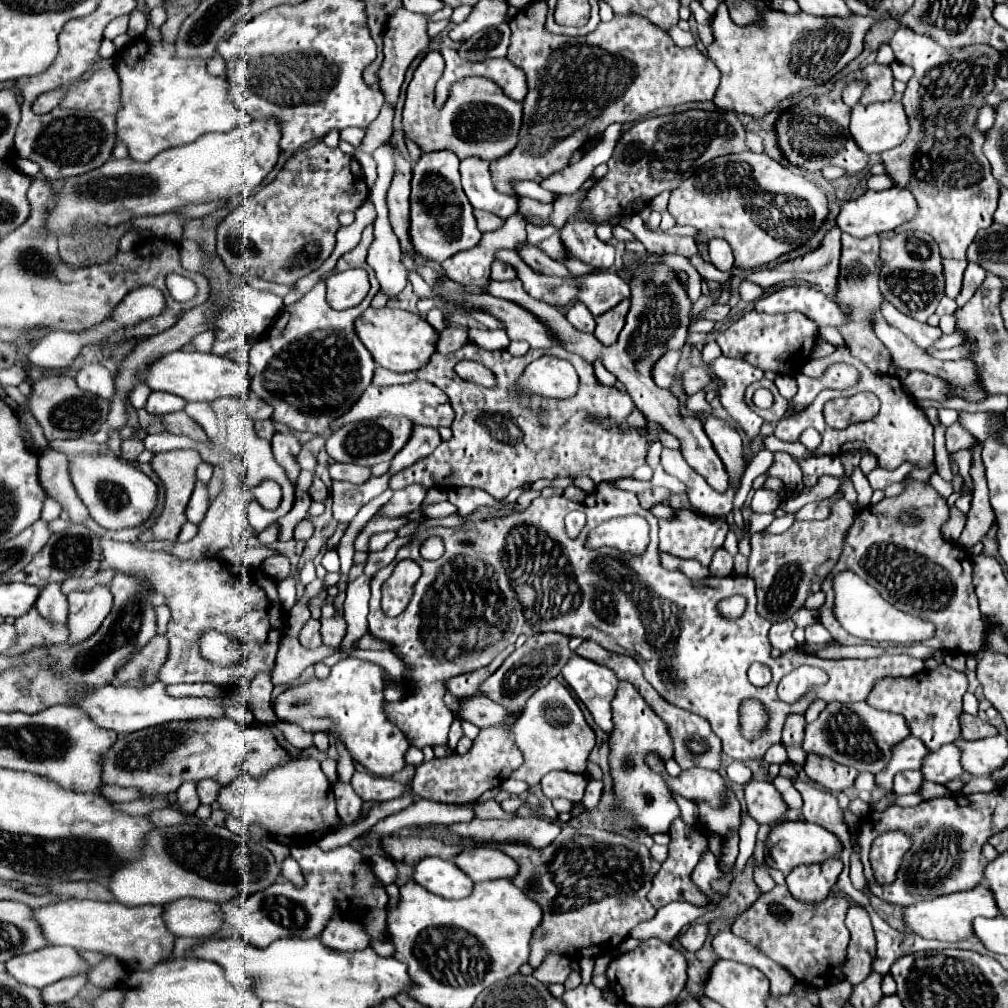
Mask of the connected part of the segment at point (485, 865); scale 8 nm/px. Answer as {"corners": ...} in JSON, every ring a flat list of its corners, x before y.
{"corners":[[474,848,462,850,454,856,454,864,470,876,472,882,494,880,494,878,512,878,518,872,518,864,510,860,504,852,496,852,494,848]]}

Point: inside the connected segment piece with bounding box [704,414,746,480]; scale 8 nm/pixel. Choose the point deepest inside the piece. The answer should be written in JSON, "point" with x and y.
{"point":[726,440]}

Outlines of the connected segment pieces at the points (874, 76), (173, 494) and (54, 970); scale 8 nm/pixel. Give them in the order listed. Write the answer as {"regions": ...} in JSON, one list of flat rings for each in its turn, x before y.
{"regions":[[[878,62,868,64,864,68,870,68,870,102,892,100,894,96,892,70,888,66,880,66]],[[170,450,170,452,162,452,162,454,154,454,150,466,152,470,160,476,164,488,166,488,166,502,162,508,162,514,156,518,156,522,152,524,152,528,148,528,146,532,140,534,140,540,170,540,174,542,182,524,186,522,184,516,184,508,192,496,194,484,196,484,196,468,202,464,202,456,196,450]],[[44,946,40,950,14,956,6,962,6,970,26,986,44,988,60,978,86,972,88,964,78,956,74,948]]]}

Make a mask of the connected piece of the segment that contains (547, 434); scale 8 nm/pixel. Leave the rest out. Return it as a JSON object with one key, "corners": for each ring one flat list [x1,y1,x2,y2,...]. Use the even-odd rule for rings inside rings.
{"corners":[[468,340,456,352,446,356,432,354,430,364,418,370,418,378,442,388,456,412,452,422,452,438,442,442,430,456,418,460,410,468,400,470,390,478,390,488,400,490,408,484,422,484,426,488,460,488,472,486,482,488,496,500,506,498,514,488,536,482,538,478,578,478,588,476,594,482,608,478,630,476,634,468,644,464,648,452,648,420,638,412,628,394,616,388,600,388,594,376,592,366,580,356,568,356,576,360,576,372,580,376,578,392,566,400,540,398,538,394,530,398,520,398,518,404,512,404,516,392,516,382,522,378,524,368,538,356,552,354,556,348,528,350,524,356,516,358,508,350,486,350],[460,360,476,360,490,368,496,374,496,388,486,390,478,384,460,384,460,378,444,382,444,370,454,370,454,364],[442,374,442,378,440,378],[462,386,462,388,458,388],[542,410,542,414,538,414],[590,416,606,416,622,426,622,430,602,430,590,422]]}

